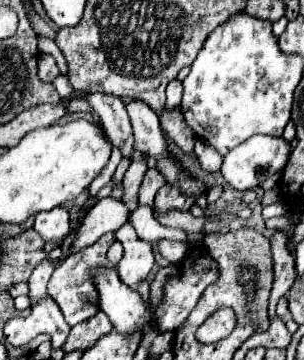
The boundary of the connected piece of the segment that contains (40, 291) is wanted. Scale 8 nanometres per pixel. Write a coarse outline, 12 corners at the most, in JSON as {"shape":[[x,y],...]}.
{"shape":[[43,259],[29,277],[29,299],[47,297],[53,273],[51,259]]}

